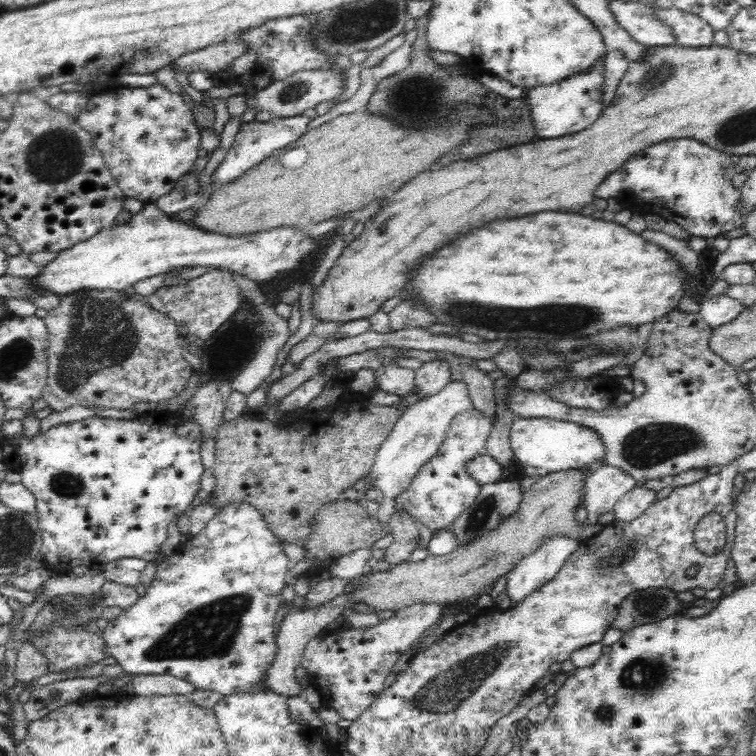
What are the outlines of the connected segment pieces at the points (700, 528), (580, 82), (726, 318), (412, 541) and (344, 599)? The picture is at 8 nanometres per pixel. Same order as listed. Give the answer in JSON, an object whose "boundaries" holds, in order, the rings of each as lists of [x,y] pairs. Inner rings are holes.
{"boundaries":[[[[710,511],[698,520],[694,529],[694,546],[702,554],[712,556],[725,545],[724,520],[717,511]]],[[[598,56],[598,60],[578,74],[554,84],[538,85],[524,90],[524,100],[530,108],[532,120],[536,122],[538,138],[558,138],[564,134],[574,134],[588,128],[605,109],[603,90],[605,88],[605,56]]],[[[720,294],[701,302],[700,309],[697,313],[711,329],[714,329],[730,322],[730,320],[734,320],[744,310],[744,307],[740,301]]],[[[394,513],[389,520],[388,528],[393,534],[393,541],[384,549],[382,558],[378,560],[391,565],[408,561],[410,553],[417,548],[416,538],[419,538],[419,535],[416,524],[406,513]]],[[[345,591],[340,596],[320,604],[320,606],[314,606],[310,609],[302,609],[296,611],[289,611],[285,614],[283,620],[280,622],[280,628],[276,634],[278,650],[276,658],[272,663],[272,666],[268,669],[265,679],[265,687],[269,688],[273,693],[284,695],[285,697],[298,696],[303,697],[304,687],[296,681],[295,670],[300,667],[303,652],[310,639],[316,638],[320,632],[326,630],[327,626],[336,621],[339,616],[347,608],[351,606],[351,594]]]]}

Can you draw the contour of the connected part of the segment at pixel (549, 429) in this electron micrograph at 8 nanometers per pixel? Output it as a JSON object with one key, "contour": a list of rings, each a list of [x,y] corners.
{"contour":[[[517,417],[509,432],[510,449],[514,452],[514,462],[520,467],[545,468],[548,473],[603,465],[604,446],[594,430],[574,422],[558,421],[552,418]]]}

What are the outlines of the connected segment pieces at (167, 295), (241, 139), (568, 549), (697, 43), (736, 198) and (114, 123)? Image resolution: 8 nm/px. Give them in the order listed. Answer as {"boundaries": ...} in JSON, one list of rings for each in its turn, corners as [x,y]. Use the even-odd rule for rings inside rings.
{"boundaries":[[[[213,270],[190,279],[186,285],[161,287],[147,299],[147,302],[158,312],[175,320],[177,324],[186,326],[190,335],[205,343],[240,308],[240,288],[234,282],[231,272]]],[[[296,115],[288,118],[275,117],[265,122],[249,121],[242,122],[236,133],[234,144],[229,148],[225,159],[211,176],[211,183],[214,186],[222,186],[227,182],[232,182],[240,178],[247,170],[256,166],[259,162],[266,160],[275,150],[284,149],[292,142],[299,140],[310,129],[308,124],[314,118],[308,118],[307,115]]],[[[552,537],[536,552],[523,558],[506,576],[504,592],[512,606],[547,585],[581,543],[574,538]]],[[[654,2],[650,3],[650,8],[654,17],[674,35],[674,44],[686,48],[702,48],[712,44],[713,28],[698,15],[675,7],[662,9]]],[[[691,138],[670,140],[650,146],[641,153],[629,158],[621,169],[609,174],[600,186],[596,196],[598,198],[616,198],[627,207],[638,207],[643,214],[658,214],[668,222],[676,222],[682,228],[686,228],[692,236],[708,239],[718,236],[722,232],[728,232],[732,228],[742,227],[742,219],[736,211],[740,202],[740,191],[732,185],[736,171],[736,162],[729,154],[713,150]]],[[[154,83],[148,87],[116,85],[107,93],[94,94],[75,121],[90,133],[94,144],[103,154],[111,175],[128,198],[143,203],[154,202],[168,194],[174,182],[194,166],[198,157],[200,128],[196,126],[192,109],[184,104],[181,94],[170,92],[164,85]]]]}

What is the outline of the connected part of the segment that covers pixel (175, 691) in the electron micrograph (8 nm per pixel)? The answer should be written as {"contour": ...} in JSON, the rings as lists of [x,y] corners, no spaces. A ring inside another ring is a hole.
{"contour":[[[167,674],[134,675],[131,682],[133,695],[141,697],[187,695],[194,692],[194,685],[190,682]]]}

